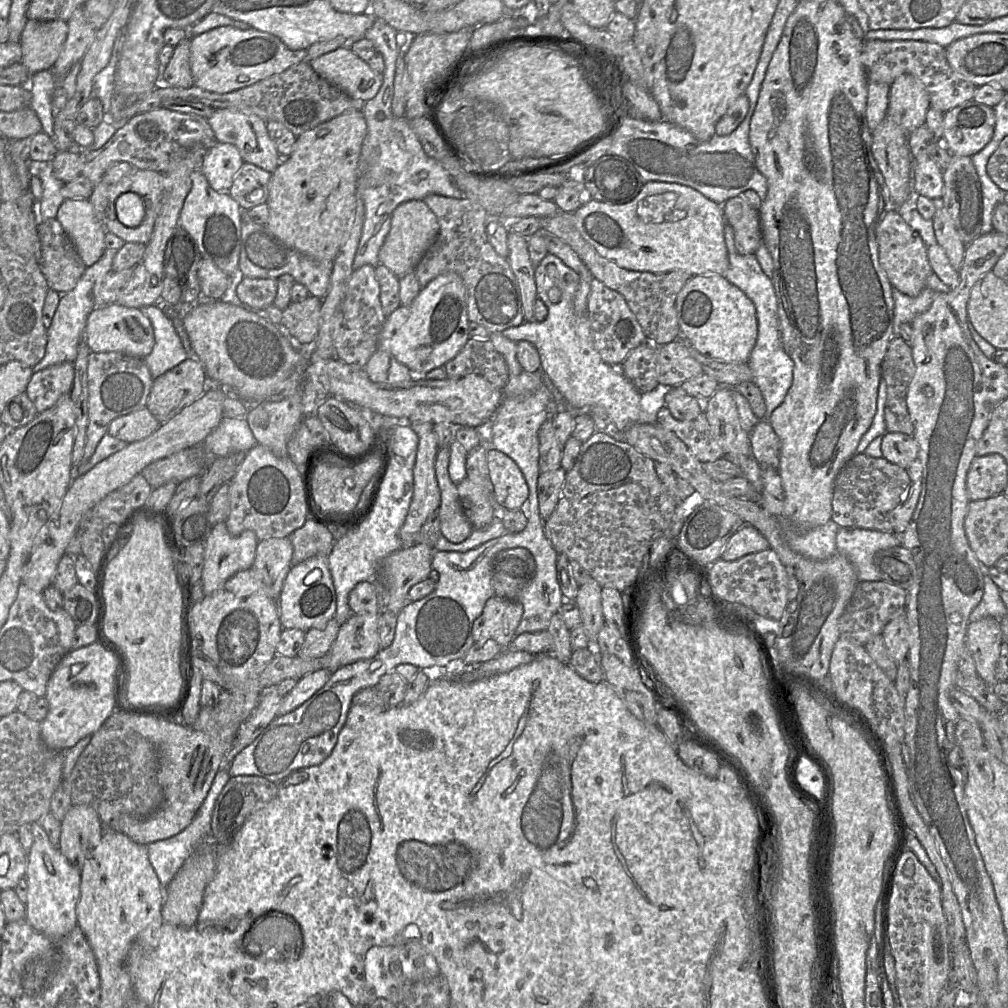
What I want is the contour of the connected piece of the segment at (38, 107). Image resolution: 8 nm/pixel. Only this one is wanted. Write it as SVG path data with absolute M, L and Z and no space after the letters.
M52 68L31 75L29 82L29 89L32 94L30 108L35 111L39 118L42 132L46 133L52 141L56 116L56 111L52 108L52 95L55 88L56 78L52 73Z

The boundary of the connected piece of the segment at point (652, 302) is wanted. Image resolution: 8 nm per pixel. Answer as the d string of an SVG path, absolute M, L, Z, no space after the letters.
M558 211L553 216L542 218L542 232L550 232L568 243L581 257L594 278L601 280L609 288L618 291L625 298L630 310L643 328L647 340L655 345L664 345L681 336L676 298L685 283L692 277L689 273L676 270L667 273L653 273L624 268L602 257L580 234L575 225L574 212Z

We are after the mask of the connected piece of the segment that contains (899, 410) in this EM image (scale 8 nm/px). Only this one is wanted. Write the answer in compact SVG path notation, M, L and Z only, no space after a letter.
M894 335L881 364L881 376L887 385L884 407L887 432L913 435L914 426L908 412L906 397L914 373L911 346L899 335Z

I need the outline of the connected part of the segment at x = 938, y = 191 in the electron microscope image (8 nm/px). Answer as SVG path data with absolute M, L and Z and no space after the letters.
M930 157L913 160L912 187L915 195L941 199L944 191L943 170Z

